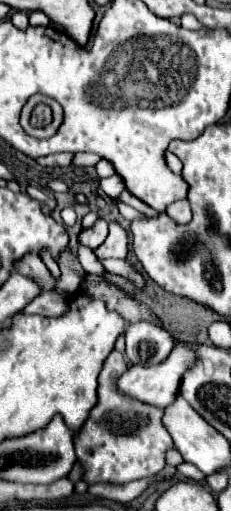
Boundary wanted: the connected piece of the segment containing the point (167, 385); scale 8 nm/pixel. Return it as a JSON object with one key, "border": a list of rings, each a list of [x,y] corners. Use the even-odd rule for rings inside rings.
{"border":[[[174,346],[174,350],[170,352],[170,356],[164,360],[164,362],[160,362],[160,364],[156,364],[156,366],[130,366],[128,370],[126,370],[126,374],[124,376],[120,376],[120,382],[118,382],[118,388],[124,392],[124,394],[128,394],[128,396],[132,396],[132,398],[138,398],[138,400],[142,400],[142,402],[146,402],[146,404],[152,404],[152,406],[168,406],[168,404],[172,404],[176,398],[178,398],[178,392],[180,392],[180,378],[184,376],[184,372],[188,372],[190,368],[192,368],[192,364],[196,362],[196,352],[194,352],[194,348],[190,348],[190,346]]]}

